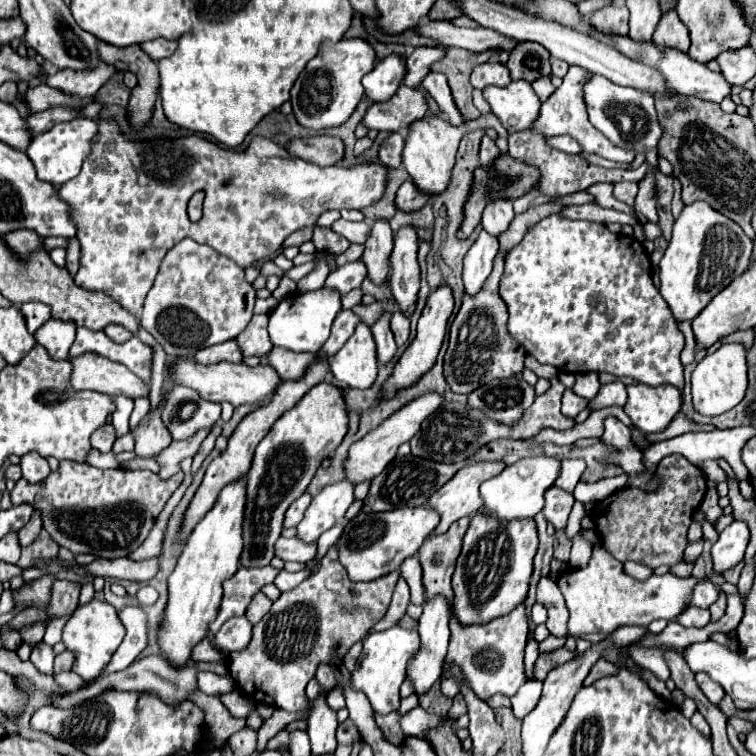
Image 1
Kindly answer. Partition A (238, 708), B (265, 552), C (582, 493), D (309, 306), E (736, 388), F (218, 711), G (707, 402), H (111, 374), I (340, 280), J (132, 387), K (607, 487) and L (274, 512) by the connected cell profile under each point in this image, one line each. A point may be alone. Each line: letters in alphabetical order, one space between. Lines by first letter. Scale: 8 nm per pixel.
A
B L
C K
D
E G
F
H J
I

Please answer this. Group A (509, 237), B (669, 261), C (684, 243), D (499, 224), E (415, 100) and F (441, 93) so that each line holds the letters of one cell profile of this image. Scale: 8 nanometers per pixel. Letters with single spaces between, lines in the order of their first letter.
A
B C
D
E
F

